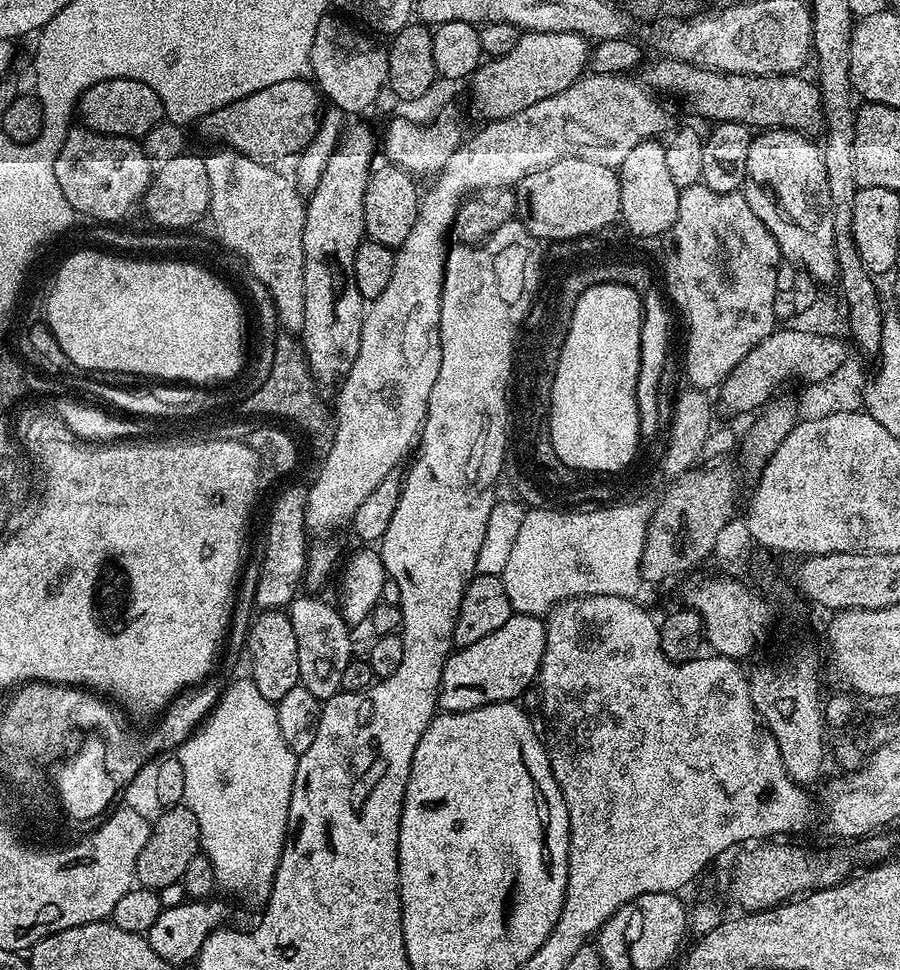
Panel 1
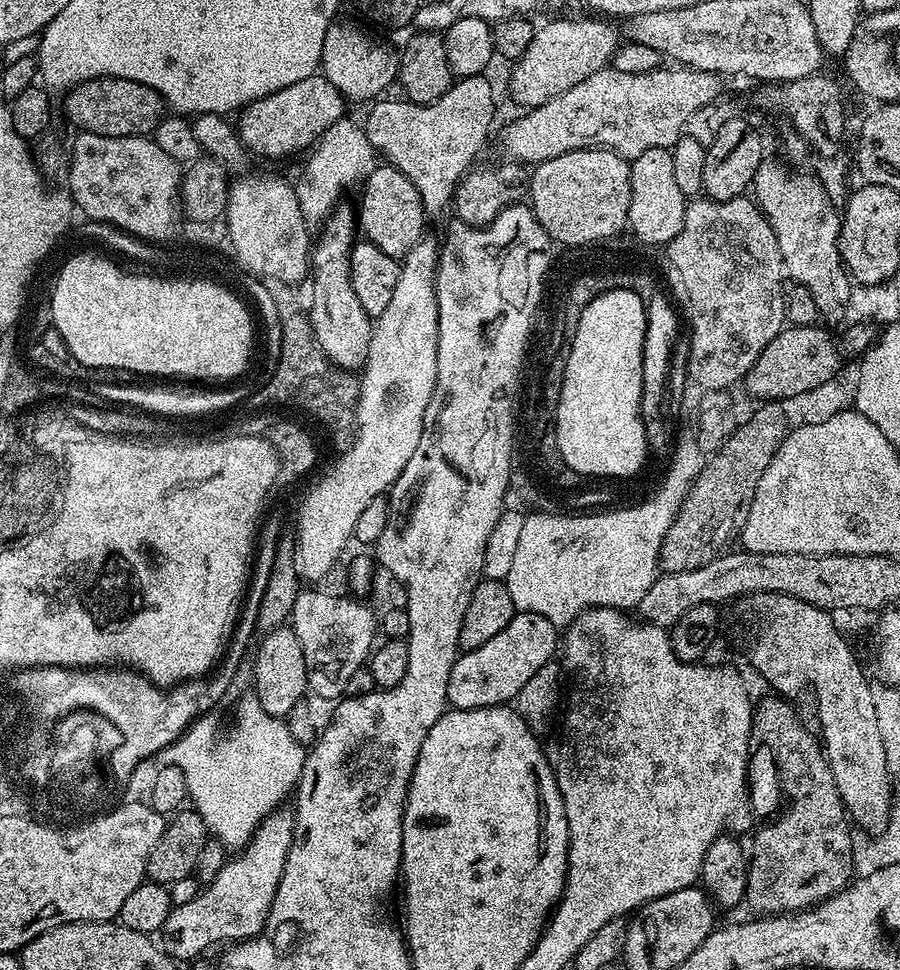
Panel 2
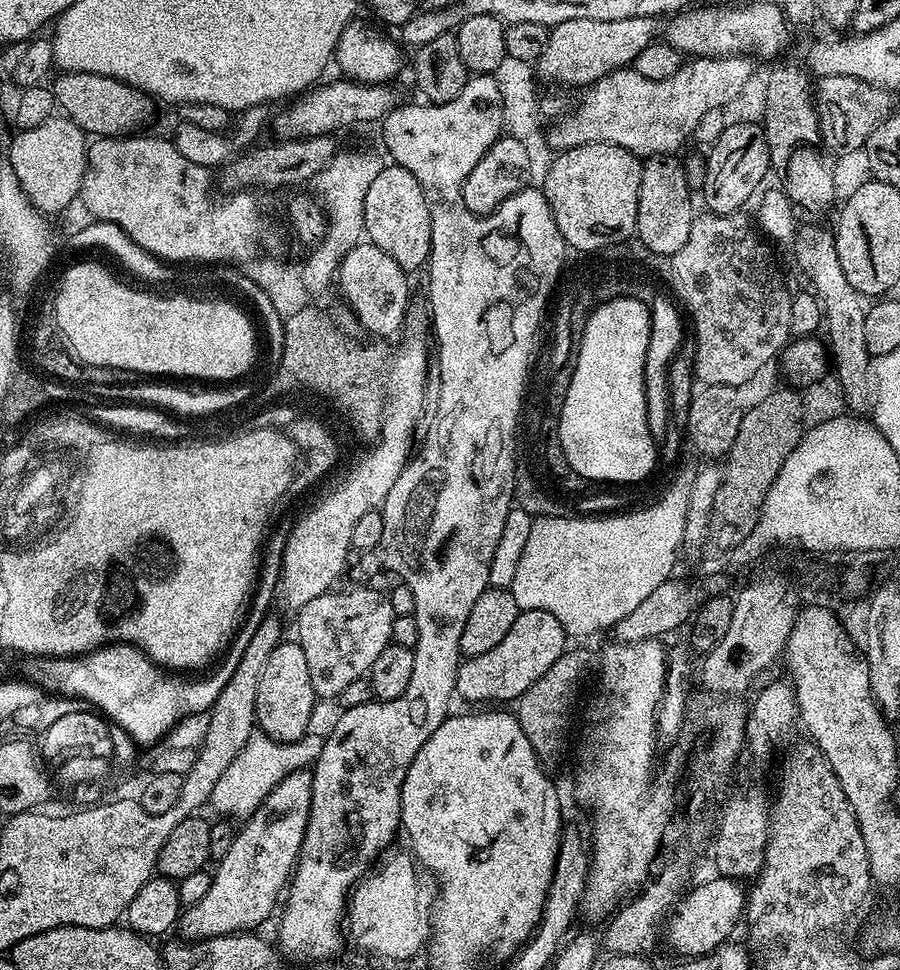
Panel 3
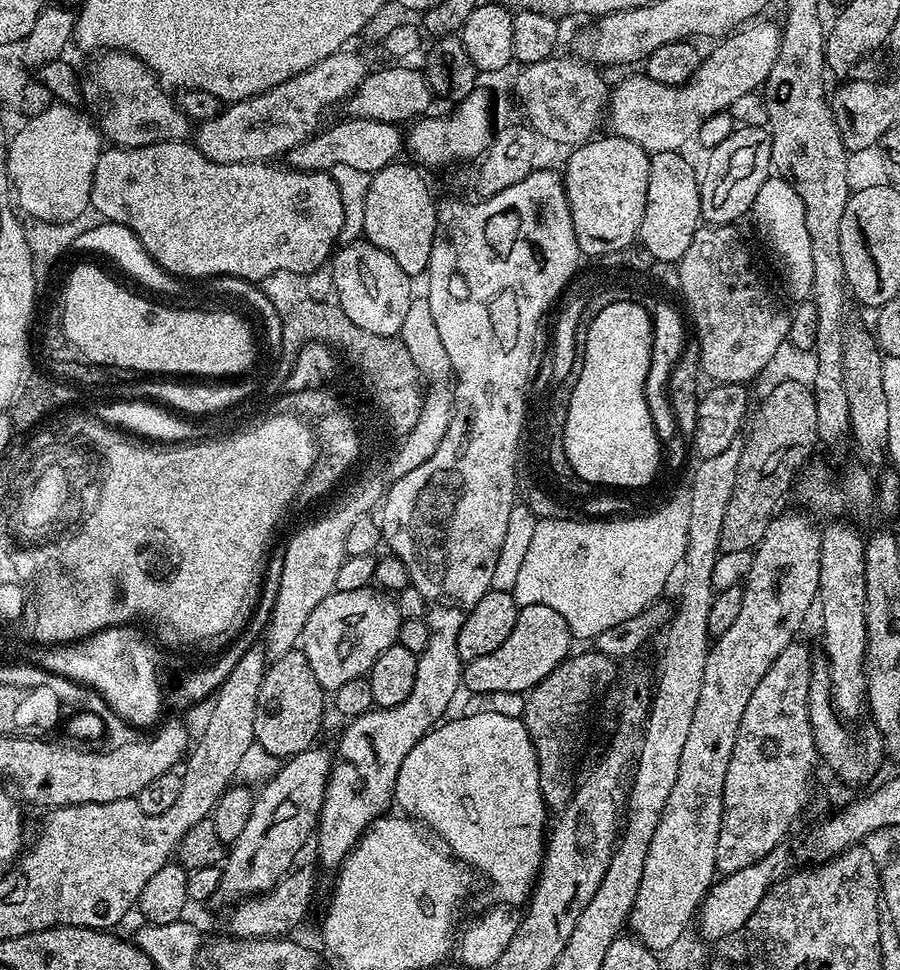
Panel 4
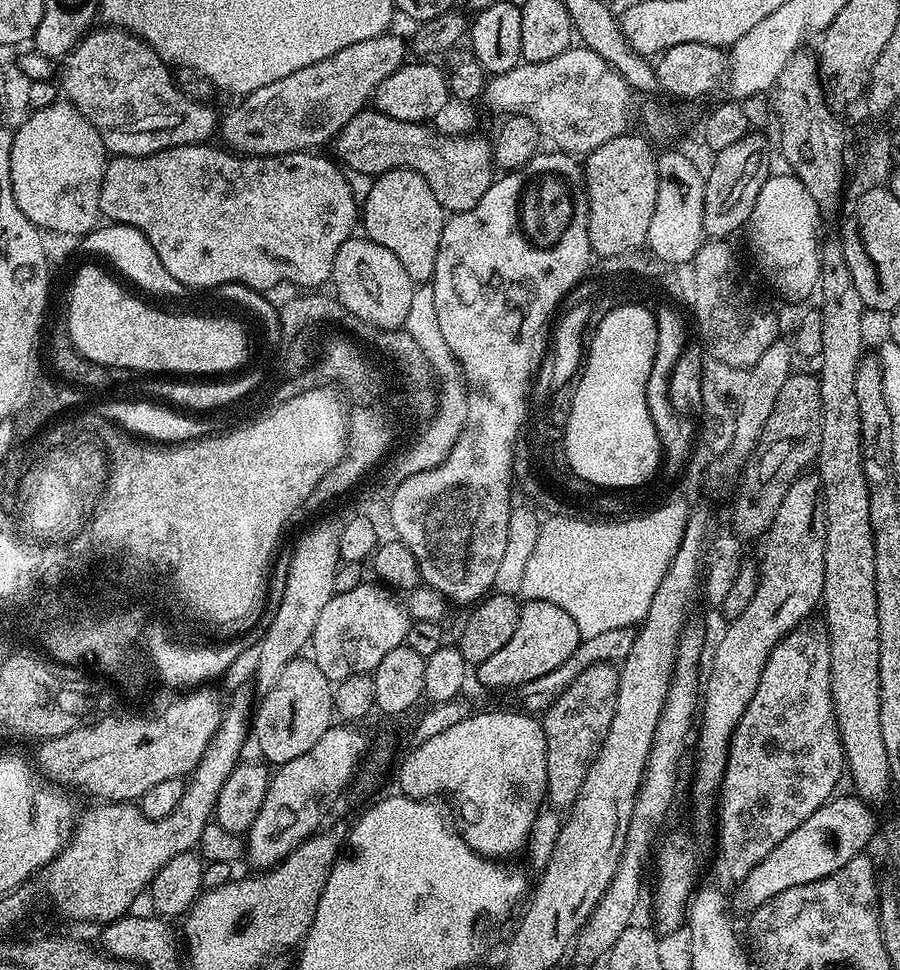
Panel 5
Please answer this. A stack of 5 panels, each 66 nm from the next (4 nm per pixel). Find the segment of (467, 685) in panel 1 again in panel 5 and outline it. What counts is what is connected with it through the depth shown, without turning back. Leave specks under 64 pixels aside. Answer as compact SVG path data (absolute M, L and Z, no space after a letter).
M530 600L521 603L518 626L510 642L506 642L506 646L502 646L502 650L497 650L491 658L486 658L486 662L475 665L474 676L488 688L519 689L520 685L534 682L534 678L542 678L542 674L550 674L550 670L562 666L562 662L574 654L581 639L574 618L570 618L566 610L554 606L554 602Z

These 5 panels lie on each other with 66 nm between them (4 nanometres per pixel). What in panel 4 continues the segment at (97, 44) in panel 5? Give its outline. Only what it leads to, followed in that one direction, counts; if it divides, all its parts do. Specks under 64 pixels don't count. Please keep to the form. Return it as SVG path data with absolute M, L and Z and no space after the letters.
M108 50L97 55L95 60L92 80L108 103L98 121L99 131L105 141L121 148L141 148L167 140L189 139L188 116L162 87L156 73L149 70L138 57L131 56L129 52Z

